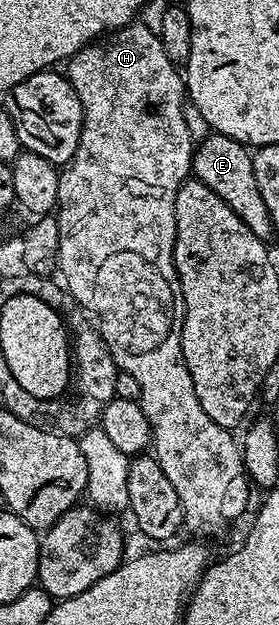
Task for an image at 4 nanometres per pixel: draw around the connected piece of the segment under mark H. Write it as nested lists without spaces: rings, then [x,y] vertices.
[[[136,20],[131,22],[127,26],[123,26],[120,30],[112,30],[110,34],[94,41],[90,46],[81,48],[76,52],[74,56],[66,63],[65,66],[65,77],[71,86],[77,92],[77,96],[81,100],[83,105],[83,131],[79,137],[79,143],[77,144],[77,152],[75,157],[70,161],[69,165],[59,175],[59,205],[57,207],[57,217],[59,220],[59,231],[61,232],[61,244],[59,245],[59,265],[58,269],[63,270],[63,278],[67,281],[65,286],[66,293],[72,294],[75,297],[75,302],[82,310],[87,311],[92,322],[95,323],[96,330],[99,331],[101,337],[103,337],[103,347],[109,352],[109,356],[113,356],[115,365],[120,370],[129,372],[129,376],[134,376],[137,380],[137,384],[141,384],[142,392],[139,393],[138,404],[141,409],[145,412],[145,416],[149,420],[151,425],[151,446],[153,447],[153,457],[158,460],[161,464],[161,472],[165,472],[165,476],[169,476],[169,481],[173,483],[173,488],[177,488],[177,496],[181,500],[181,508],[183,509],[183,525],[189,531],[192,530],[192,535],[203,536],[199,534],[215,534],[223,525],[226,524],[227,518],[235,518],[243,510],[243,505],[247,502],[247,486],[249,487],[249,479],[247,477],[247,469],[243,467],[243,451],[240,443],[237,441],[230,429],[221,424],[217,424],[213,420],[209,420],[209,412],[205,412],[205,408],[201,408],[201,400],[197,400],[197,392],[193,388],[193,376],[189,376],[189,368],[185,364],[185,356],[183,355],[183,349],[181,348],[181,336],[183,335],[183,317],[185,316],[185,304],[183,303],[183,293],[181,292],[181,284],[179,283],[179,277],[175,271],[175,197],[177,192],[183,187],[183,183],[188,181],[189,175],[191,174],[191,155],[193,153],[193,140],[189,136],[189,128],[185,128],[185,116],[183,115],[183,104],[185,101],[185,78],[182,73],[179,74],[177,71],[176,63],[169,60],[169,56],[165,52],[165,48],[161,44],[158,33],[152,27],[145,25],[142,20]]]

